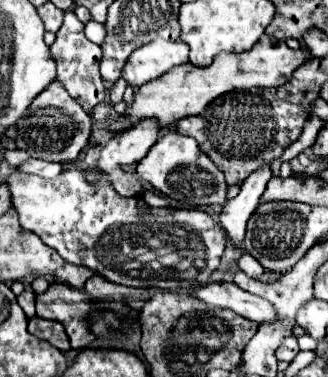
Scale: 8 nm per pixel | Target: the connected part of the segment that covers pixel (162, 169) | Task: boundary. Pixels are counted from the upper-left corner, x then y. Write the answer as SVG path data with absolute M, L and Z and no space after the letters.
M169 130L161 136L147 156L137 164L137 174L145 182L149 182L161 194L189 204L223 204L227 200L227 182L221 170L199 150L197 142L191 136L183 136L175 130Z

